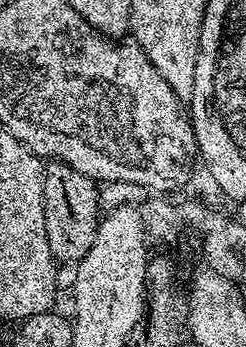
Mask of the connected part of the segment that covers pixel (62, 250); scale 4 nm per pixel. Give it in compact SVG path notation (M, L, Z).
M53 160L44 170L46 239L50 243L52 256L61 262L81 261L94 244L102 218L100 193L96 189L99 189L97 182L91 177L82 175L82 171L76 171L65 161Z

